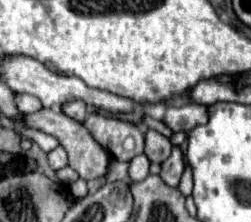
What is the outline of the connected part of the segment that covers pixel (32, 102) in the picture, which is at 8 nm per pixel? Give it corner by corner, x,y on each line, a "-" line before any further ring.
26,93
24,95
16,95
16,105
18,105
20,113
24,113
24,115
30,115
30,113
36,113
36,111
44,109
40,99
36,99
34,95
26,95

